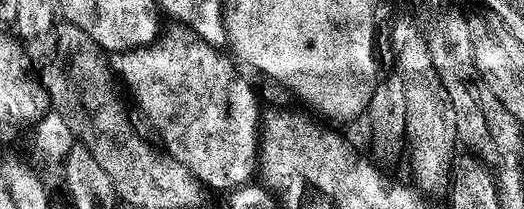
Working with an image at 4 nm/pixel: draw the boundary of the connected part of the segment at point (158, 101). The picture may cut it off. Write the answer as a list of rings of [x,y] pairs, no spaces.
[[[176,28],[168,35],[161,37],[159,40],[152,43],[150,46],[142,46],[135,50],[125,50],[117,53],[114,58],[114,70],[117,75],[122,79],[126,85],[132,89],[134,97],[140,101],[140,106],[144,109],[145,114],[154,125],[160,129],[160,134],[164,137],[164,142],[167,153],[176,161],[181,162],[188,171],[204,183],[209,191],[224,190],[224,192],[231,192],[238,189],[240,186],[247,186],[253,181],[252,173],[257,173],[258,170],[258,135],[262,130],[262,109],[260,110],[260,102],[256,99],[256,94],[252,90],[248,90],[245,94],[240,94],[240,74],[236,71],[236,66],[227,58],[223,53],[223,49],[212,46],[206,40],[200,38],[198,35],[189,32],[184,28]]]

